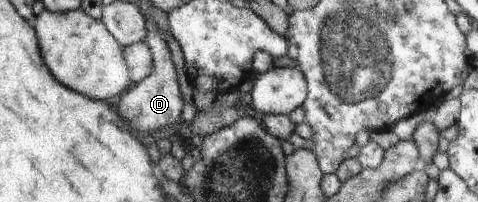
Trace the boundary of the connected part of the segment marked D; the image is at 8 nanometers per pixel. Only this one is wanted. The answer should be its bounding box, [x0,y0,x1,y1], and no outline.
[118,19,184,135]

